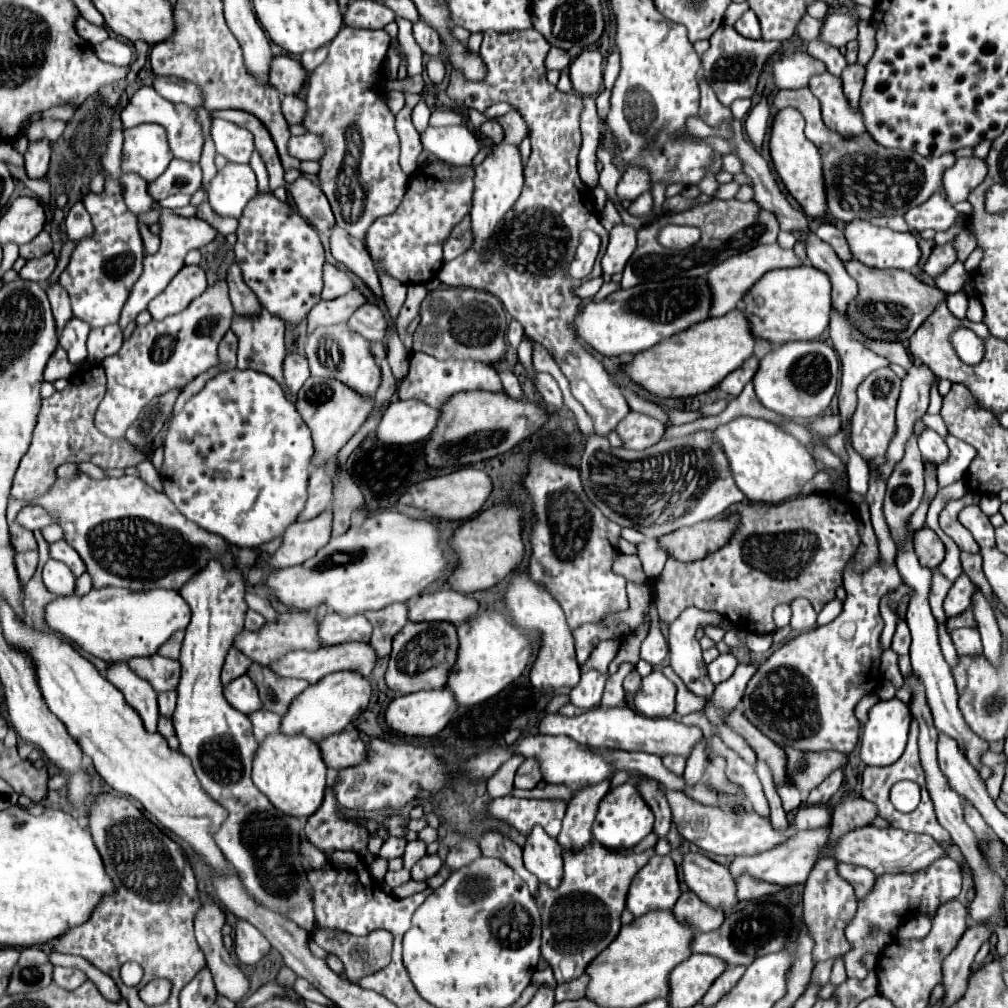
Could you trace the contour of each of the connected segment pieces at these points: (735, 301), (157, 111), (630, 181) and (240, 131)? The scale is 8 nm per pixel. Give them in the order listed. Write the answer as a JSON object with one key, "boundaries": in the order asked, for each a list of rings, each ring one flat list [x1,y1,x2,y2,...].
{"boundaries":[[[762,244,762,246,754,246,754,250,746,250,734,258,730,258,730,262,722,262,722,266,714,266,714,270,708,272,708,282,714,290,714,310,710,310,712,316,724,316,726,312,740,308,744,304,744,296,748,294,748,290,766,272,776,270,776,268,794,268,794,266,802,266,802,264,806,264,806,262,800,260,792,248,786,250,780,244]],[[142,86,140,90,136,90,136,94,124,106,120,118,122,118,124,128,134,128,134,126,146,124,146,122,160,124,168,132,168,144,170,144,174,158,180,158,186,162,198,162,200,160,204,138,200,132,200,124,194,120,194,110,186,104,174,104,174,102,162,98,152,86]],[[628,170,622,174,618,188,616,188,616,196,618,200,636,200,642,192,646,192,646,174,638,174,638,170]],[[212,118,210,130,218,154,226,156,230,162,246,164,250,160,254,150,254,136,250,130,222,118]]]}

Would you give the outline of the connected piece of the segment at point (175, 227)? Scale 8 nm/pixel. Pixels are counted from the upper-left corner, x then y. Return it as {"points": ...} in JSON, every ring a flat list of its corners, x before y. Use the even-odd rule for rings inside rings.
{"points":[[156,204,154,208,162,210,162,216,160,216,160,226,162,226,160,240,162,240,162,244,160,244,160,250,158,250,154,256,146,256,146,258,144,258,144,272,142,272,142,276,138,278,138,282,134,284,134,290,130,292,130,298,128,298,126,306,122,308,122,314,120,314,120,320,118,320,120,330,124,330,130,322,134,322,136,316,138,316,142,310,146,310,148,302,150,302,154,296,158,296,158,294,166,288,166,284,178,274,178,270,184,266,184,256,186,256,188,250,192,250,192,248,202,248,202,246,206,246,208,242,212,242,212,240,216,238,216,230,214,230,208,222,204,222,204,220,200,220,200,218,194,218,194,216,192,216,192,218,176,216,176,214,172,214,170,210,160,208,160,204]]}

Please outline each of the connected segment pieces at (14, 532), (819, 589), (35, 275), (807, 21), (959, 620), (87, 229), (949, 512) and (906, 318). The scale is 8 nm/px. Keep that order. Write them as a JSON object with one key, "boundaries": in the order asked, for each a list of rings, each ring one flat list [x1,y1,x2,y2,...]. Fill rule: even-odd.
{"boundaries":[[[10,526,10,544,16,554,36,550,36,540,34,540,32,532,22,526]],[[832,492,832,494,796,496,796,498,790,498,790,500,780,502,780,504,738,502,738,504,734,504,734,506,726,508,726,510,724,510,722,514,718,514,714,520,726,520,726,518,730,518,730,516,738,516,738,526,736,526,736,530,732,532,730,540,728,540,722,548,718,548,718,550,714,550,714,552,708,552,704,558,694,560,694,562,680,562,680,560,676,560,674,556,668,558,668,562,666,562,664,570,662,570,662,574,656,578,656,582,658,582,658,598,656,598,656,600,658,600,658,616,660,616,660,622,662,622,662,624,670,624,670,622,680,614,680,610,684,610,684,608,688,608,688,606,694,606,694,608,700,608,700,610,712,610,712,612,718,612,718,614,726,616,732,624,736,624,736,628,742,628,744,632,770,634,770,632,776,630,774,620,772,620,772,610,774,610,778,604,782,604,782,602,788,604,788,602,792,602,792,600,796,600,796,598,806,598,806,600,810,600,812,608,814,608,816,612,820,612,820,610,824,608,824,604,834,598,834,592,836,592,834,586,838,588,838,586,842,584,842,566,844,566,846,558,850,558,850,554,860,546,858,518,856,518,856,514,852,512,850,502,848,502,844,496,834,494,834,492]],[[46,254,42,258,28,260,26,266,20,270,20,278,42,284,42,282,48,280,48,276,54,272,54,268,56,268,56,256,54,254]],[[804,14,804,16,800,18,800,22,796,24,796,32,798,32,798,36,800,36,802,40,810,42,810,40,814,40,814,38,818,36,820,24,822,24,822,20,816,20,816,18]],[[972,608,964,610,964,612,958,614,958,616,952,616,952,618,946,622,948,634,952,634,956,628,976,628,976,620,974,620,974,614,972,614]],[[76,202,68,210,64,226,66,226,66,230,64,230,66,232,66,240,74,242,74,244,78,244,78,242,94,236,94,226,90,222,90,214,86,212,86,208,84,208,82,202]],[[966,494,960,500,950,500,940,514,940,528,958,544,960,550,972,554,978,552,978,544,974,542,972,534,958,522,958,512,970,504,980,504,980,498,982,498,980,494]],[[850,260,844,266,860,286,858,302,854,304,854,322,858,322,866,334,874,334,874,338,908,340,918,330,918,326,936,310,936,306,946,300,942,290,918,282,906,270,878,270,864,266,858,260],[872,274,878,274,874,276,874,282]]]}

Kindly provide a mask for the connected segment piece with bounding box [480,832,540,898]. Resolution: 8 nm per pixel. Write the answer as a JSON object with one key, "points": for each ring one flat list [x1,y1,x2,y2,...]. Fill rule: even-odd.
{"points":[[486,832,480,836,480,850,482,850,482,856,490,856,490,858,498,858,502,860,504,864,508,864,530,888,530,894,532,898,536,898,536,892,538,892,538,878,534,878,526,868,524,868,524,862,522,862,522,848,516,846,514,842,510,842,508,838,504,838,502,834,498,832]]}

